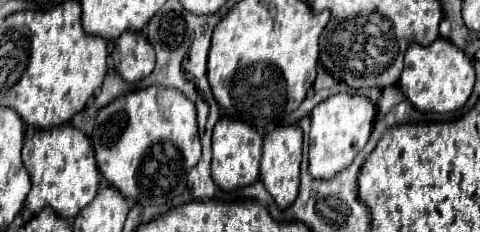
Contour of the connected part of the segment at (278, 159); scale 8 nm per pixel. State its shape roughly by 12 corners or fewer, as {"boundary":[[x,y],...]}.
{"boundary":[[299,125],[265,135],[261,181],[279,209],[299,193]]}

